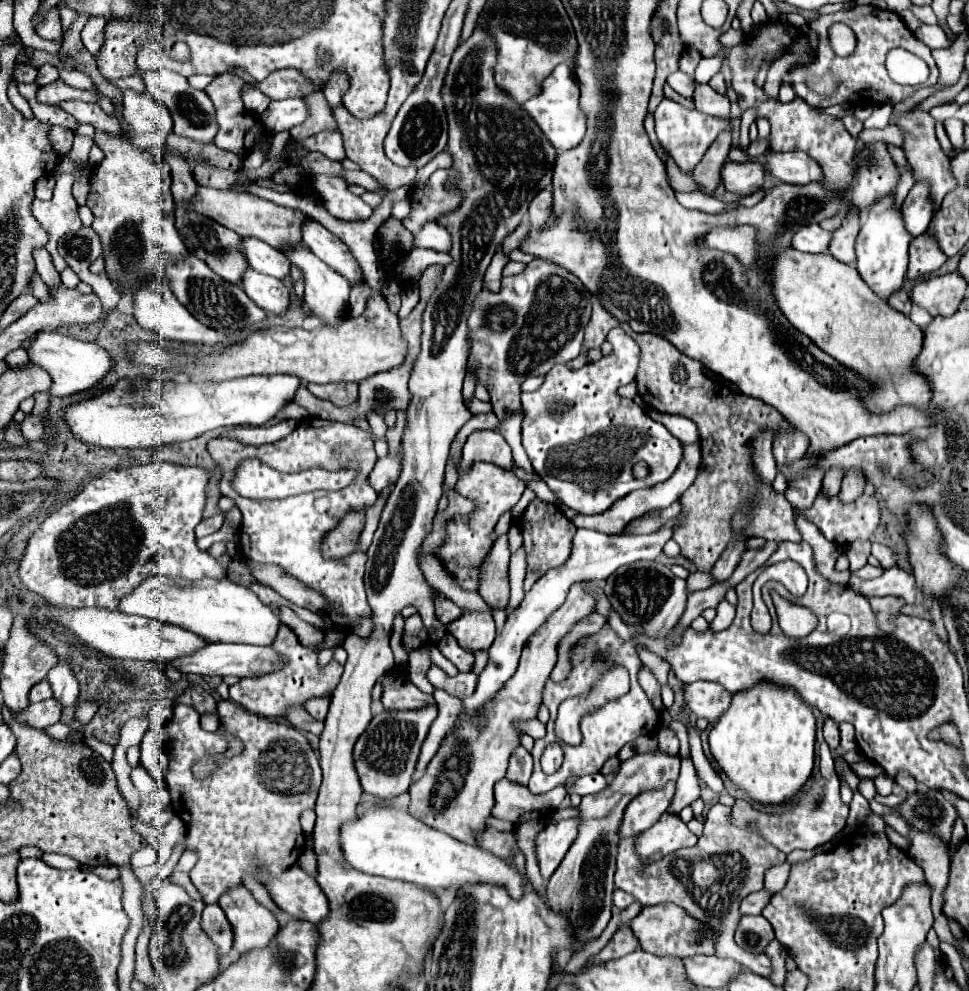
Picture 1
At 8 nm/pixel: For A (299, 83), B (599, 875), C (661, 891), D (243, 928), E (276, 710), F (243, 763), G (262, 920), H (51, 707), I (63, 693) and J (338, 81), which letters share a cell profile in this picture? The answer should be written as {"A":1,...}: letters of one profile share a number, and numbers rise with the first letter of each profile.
{"A":1,"B":2,"C":3,"D":4,"E":5,"F":6,"G":4,"H":7,"I":8,"J":9}

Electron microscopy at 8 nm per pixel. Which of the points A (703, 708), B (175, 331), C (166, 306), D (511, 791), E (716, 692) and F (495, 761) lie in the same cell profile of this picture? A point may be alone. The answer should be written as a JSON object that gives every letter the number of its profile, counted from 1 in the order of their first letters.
{"A":1,"B":2,"C":2,"D":3,"E":1,"F":4}

